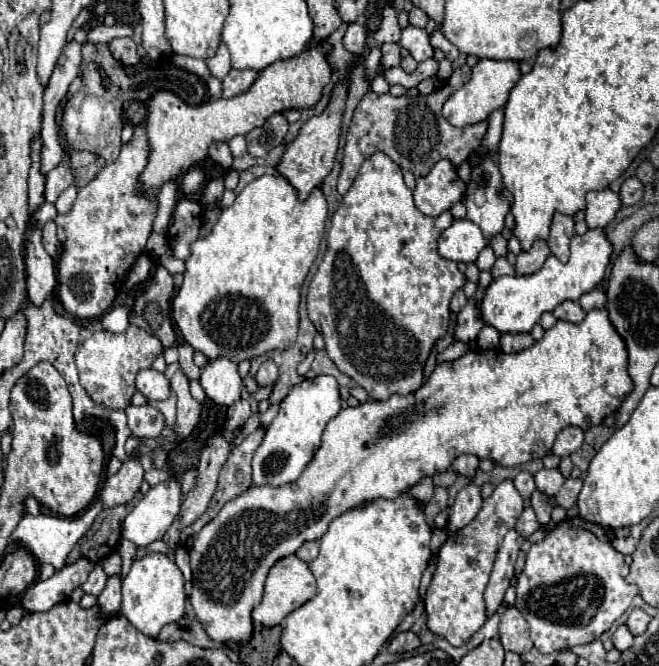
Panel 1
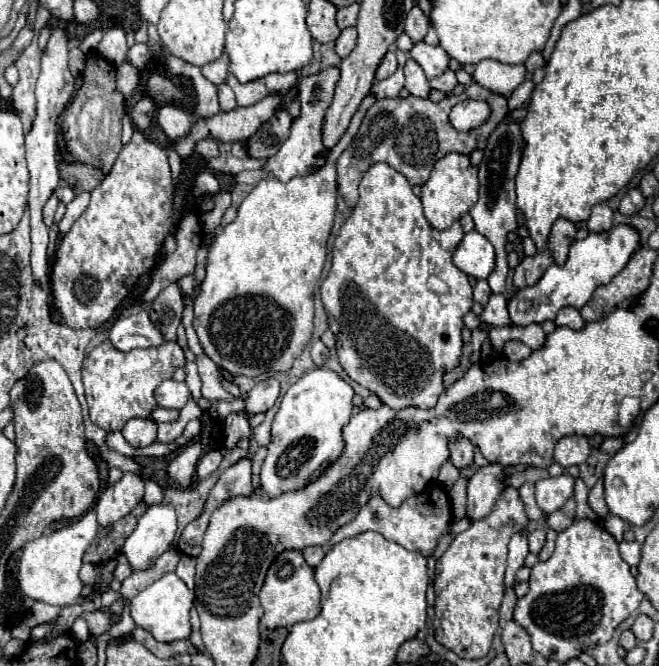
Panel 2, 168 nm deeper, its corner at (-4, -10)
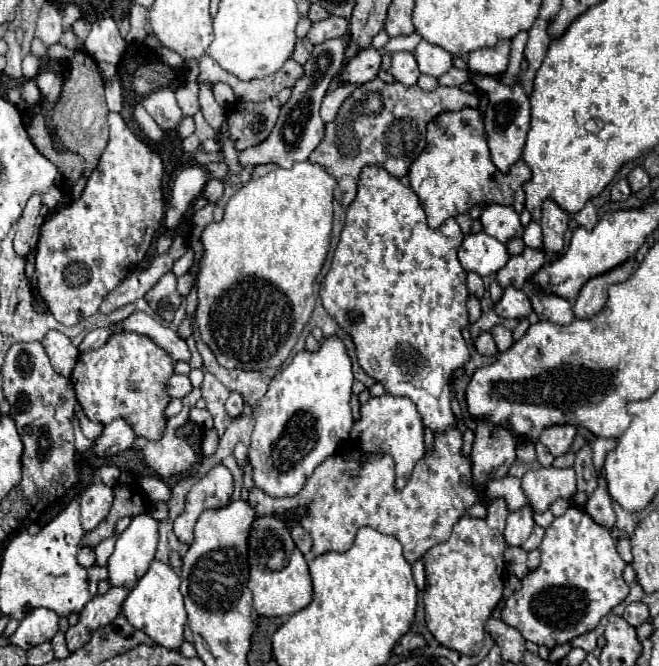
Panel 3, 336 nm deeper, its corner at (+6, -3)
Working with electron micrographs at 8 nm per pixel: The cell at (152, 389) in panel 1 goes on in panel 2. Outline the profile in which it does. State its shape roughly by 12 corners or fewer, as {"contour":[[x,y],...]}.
{"contour":[[164,381],[154,391],[164,409],[180,409],[188,401],[188,387]]}

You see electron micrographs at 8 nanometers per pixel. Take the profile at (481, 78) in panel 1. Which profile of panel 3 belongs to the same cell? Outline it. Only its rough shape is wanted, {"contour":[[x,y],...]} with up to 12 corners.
{"contour":[[510,40],[470,54],[468,68],[488,76],[508,66]]}

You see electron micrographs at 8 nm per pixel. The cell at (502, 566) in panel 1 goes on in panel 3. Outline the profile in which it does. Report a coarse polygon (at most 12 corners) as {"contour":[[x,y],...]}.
{"contour":[[526,504],[508,514],[504,538],[510,546],[524,544],[534,528]]}

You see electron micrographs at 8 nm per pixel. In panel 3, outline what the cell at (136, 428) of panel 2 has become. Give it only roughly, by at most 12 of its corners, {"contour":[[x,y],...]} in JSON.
{"contour":[[126,420],[106,424],[96,438],[100,458],[132,446],[136,434]]}

